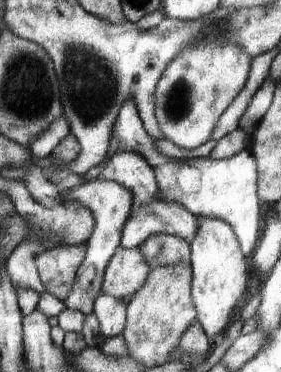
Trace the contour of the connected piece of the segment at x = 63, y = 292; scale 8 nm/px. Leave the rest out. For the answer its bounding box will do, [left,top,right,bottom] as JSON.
[37,243,89,301]

